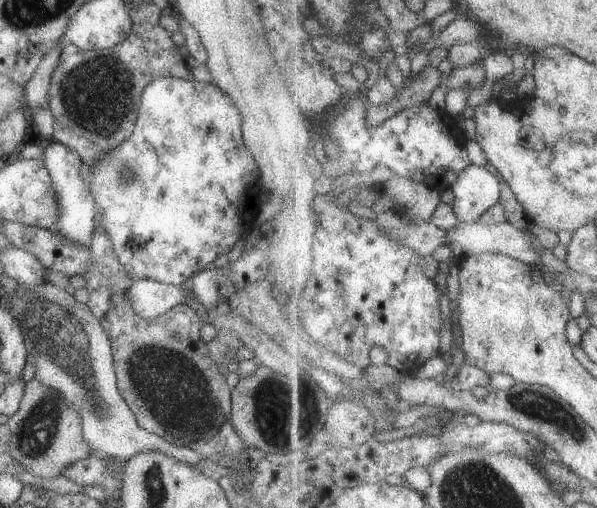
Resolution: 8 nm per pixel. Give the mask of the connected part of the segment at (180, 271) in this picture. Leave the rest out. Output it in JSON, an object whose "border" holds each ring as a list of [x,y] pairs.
{"border":[[[160,77],[154,80],[152,84],[146,86],[144,94],[142,94],[142,102],[138,106],[138,118],[136,119],[136,126],[134,132],[128,140],[124,140],[118,148],[110,150],[108,154],[104,154],[94,166],[92,172],[89,172],[89,167],[86,166],[83,171],[86,172],[88,188],[90,194],[96,202],[98,208],[98,217],[102,228],[106,230],[106,234],[110,236],[110,242],[114,246],[116,258],[122,264],[122,268],[128,272],[128,276],[132,280],[152,279],[163,282],[164,284],[182,285],[188,278],[192,278],[194,273],[197,273],[200,268],[205,268],[208,264],[213,263],[218,256],[229,254],[235,244],[242,239],[244,234],[259,220],[264,219],[262,210],[258,210],[256,214],[256,206],[258,206],[258,168],[252,152],[244,146],[242,142],[242,116],[240,110],[234,106],[232,98],[228,94],[224,94],[214,82],[205,83],[198,80],[182,80],[174,77]]]}

